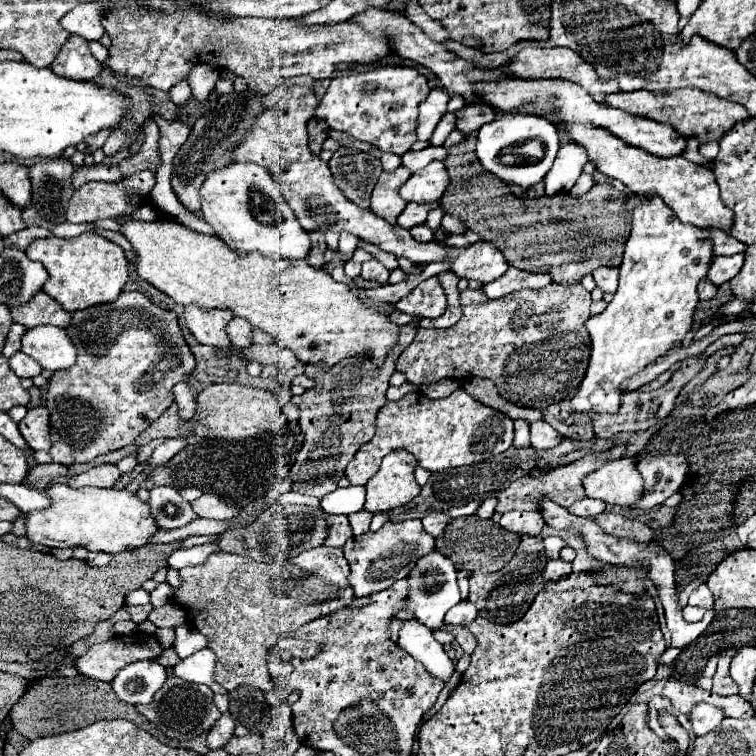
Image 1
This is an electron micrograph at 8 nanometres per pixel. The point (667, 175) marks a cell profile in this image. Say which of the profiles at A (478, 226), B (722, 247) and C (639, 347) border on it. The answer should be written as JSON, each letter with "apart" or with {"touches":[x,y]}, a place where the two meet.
{"A":{"touches":[635,193]},"B":{"touches":[718,228]},"C":{"touches":[675,213]}}

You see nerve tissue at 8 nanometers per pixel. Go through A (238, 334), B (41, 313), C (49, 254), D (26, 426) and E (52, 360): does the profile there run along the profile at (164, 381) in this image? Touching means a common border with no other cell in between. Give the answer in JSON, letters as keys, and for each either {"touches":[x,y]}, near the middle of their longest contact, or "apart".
{"A":"apart","B":{"touches":[70,322]},"C":{"touches":[98,303]},"D":{"touches":[50,426]},"E":{"touches":[76,351]}}

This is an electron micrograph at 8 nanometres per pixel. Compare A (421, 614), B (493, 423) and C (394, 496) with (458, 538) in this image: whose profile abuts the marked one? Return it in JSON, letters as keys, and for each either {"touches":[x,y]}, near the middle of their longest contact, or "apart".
{"A":{"touches":[448,558]},"B":"apart","C":"apart"}

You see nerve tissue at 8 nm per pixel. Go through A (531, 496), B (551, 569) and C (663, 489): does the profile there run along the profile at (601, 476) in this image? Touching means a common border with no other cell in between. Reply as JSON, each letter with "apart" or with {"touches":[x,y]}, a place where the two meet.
{"A":{"touches":[587,474]},"B":"apart","C":{"touches":[643,483]}}

